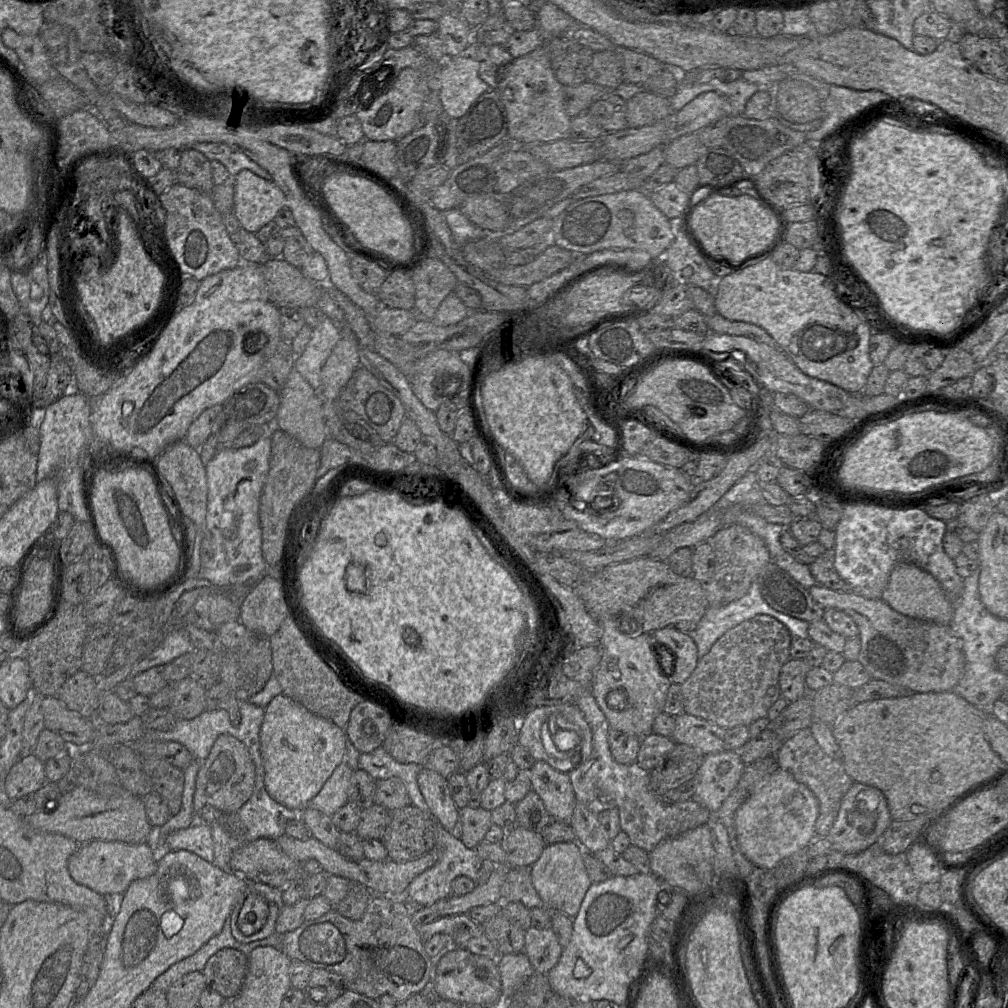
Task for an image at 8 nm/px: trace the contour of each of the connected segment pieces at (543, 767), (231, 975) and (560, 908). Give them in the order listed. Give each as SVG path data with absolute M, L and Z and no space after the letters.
M538 760L529 770L529 778L531 789L539 795L552 820L569 824L577 800L568 773L559 772L548 763Z
M223 948L207 961L202 973L206 988L233 1000L240 993L248 973L248 956L234 948Z
M577 841L546 845L539 859L530 866L532 884L552 912L562 912L574 917L592 882L584 865L584 851Z

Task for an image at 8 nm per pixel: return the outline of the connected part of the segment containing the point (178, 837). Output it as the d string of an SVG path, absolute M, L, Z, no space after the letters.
M202 821L194 822L188 828L171 833L166 843L172 851L187 850L209 863L213 862L214 845L211 827Z

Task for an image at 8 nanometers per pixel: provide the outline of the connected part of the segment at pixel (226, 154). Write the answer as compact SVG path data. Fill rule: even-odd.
M197 143L193 145L193 149L201 152L209 161L222 163L231 176L247 169L265 180L272 180L270 174L248 156L224 143Z

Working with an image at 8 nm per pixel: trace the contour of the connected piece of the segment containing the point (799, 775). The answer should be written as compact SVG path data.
M809 727L784 741L776 759L780 769L792 774L797 782L807 786L817 798L819 814L815 822L815 834L816 837L826 837L836 819L843 796L854 782L846 773L842 761L832 759L823 752Z

